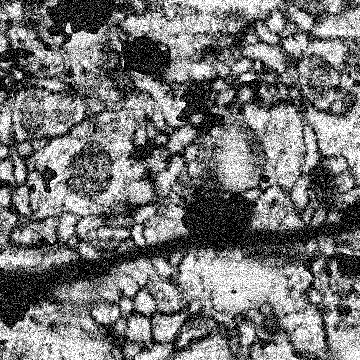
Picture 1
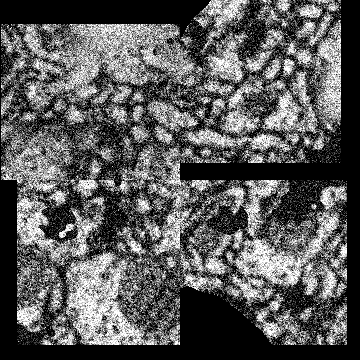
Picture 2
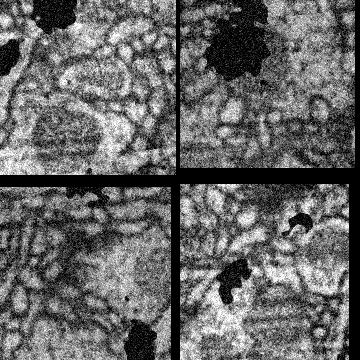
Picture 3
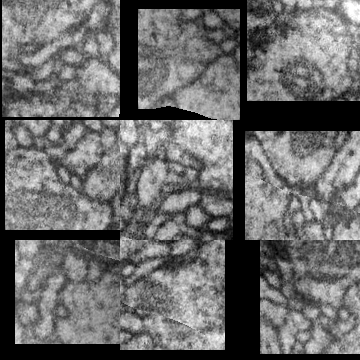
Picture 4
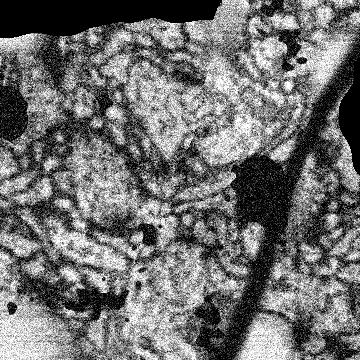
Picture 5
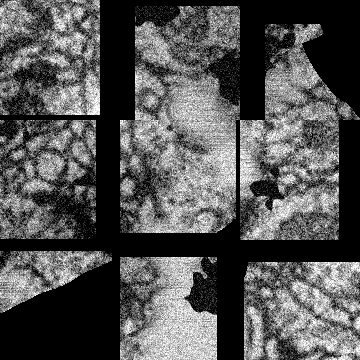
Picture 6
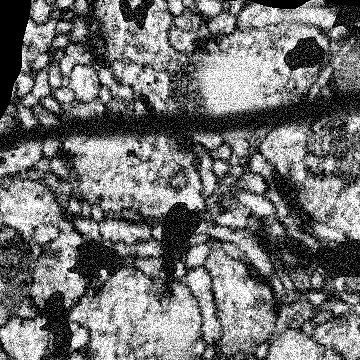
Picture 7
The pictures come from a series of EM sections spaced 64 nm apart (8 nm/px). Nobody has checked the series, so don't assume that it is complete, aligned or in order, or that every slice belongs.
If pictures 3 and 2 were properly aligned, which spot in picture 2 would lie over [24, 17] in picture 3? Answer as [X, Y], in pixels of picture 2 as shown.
[193, 124]

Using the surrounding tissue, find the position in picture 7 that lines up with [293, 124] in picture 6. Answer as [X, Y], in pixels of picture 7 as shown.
[135, 144]

